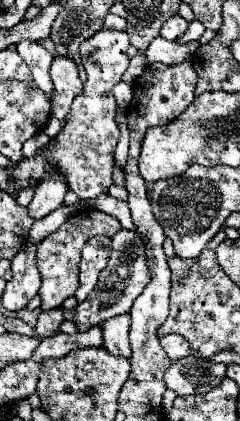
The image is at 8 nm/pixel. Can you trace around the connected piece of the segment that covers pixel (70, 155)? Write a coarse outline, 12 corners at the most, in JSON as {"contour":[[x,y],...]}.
{"contour":[[126,31],[80,45],[88,73],[56,133],[68,189],[112,185],[120,131],[110,91],[128,69]]}

